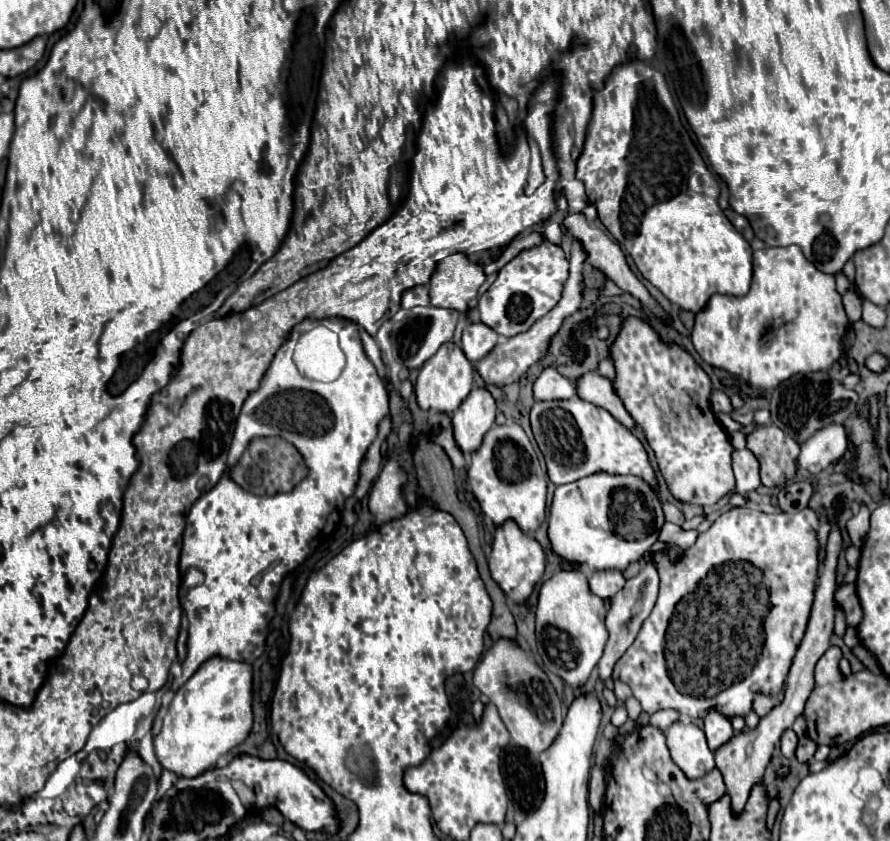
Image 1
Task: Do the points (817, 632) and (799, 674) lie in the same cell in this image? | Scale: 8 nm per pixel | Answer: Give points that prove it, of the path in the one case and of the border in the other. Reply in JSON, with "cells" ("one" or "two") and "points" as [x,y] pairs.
{"cells":"one","points":[[803,656]]}

